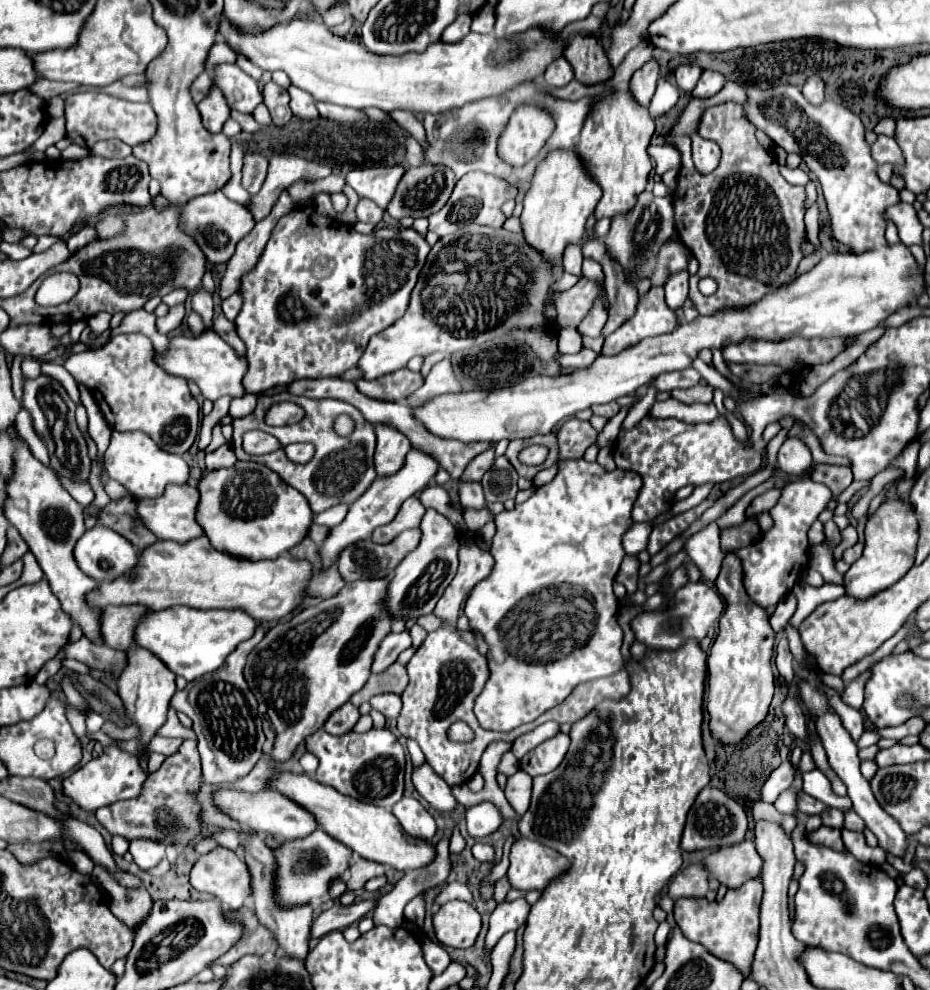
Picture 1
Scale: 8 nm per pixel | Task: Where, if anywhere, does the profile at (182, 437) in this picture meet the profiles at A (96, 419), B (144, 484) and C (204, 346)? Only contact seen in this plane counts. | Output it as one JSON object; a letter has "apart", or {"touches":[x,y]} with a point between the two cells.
{"A":{"touches":[96,405]},"B":{"touches":[151,438]},"C":{"touches":[166,371]}}

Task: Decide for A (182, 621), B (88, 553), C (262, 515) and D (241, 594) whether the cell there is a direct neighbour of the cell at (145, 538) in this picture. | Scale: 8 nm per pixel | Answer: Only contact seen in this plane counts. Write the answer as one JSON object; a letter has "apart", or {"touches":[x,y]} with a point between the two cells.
{"A":"apart","B":{"touches":[120,535]},"C":"apart","D":{"touches":[147,545]}}

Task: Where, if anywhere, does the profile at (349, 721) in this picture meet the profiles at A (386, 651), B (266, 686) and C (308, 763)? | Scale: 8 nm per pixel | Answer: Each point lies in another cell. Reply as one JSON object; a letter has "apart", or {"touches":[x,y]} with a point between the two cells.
{"A":"apart","B":{"touches":[333,711]},"C":"apart"}

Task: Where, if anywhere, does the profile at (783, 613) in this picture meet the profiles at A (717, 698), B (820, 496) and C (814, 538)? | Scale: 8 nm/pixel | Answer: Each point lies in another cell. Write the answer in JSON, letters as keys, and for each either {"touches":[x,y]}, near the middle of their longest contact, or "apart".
{"A":{"touches":[770,624]},"B":{"touches":[779,601]},"C":"apart"}

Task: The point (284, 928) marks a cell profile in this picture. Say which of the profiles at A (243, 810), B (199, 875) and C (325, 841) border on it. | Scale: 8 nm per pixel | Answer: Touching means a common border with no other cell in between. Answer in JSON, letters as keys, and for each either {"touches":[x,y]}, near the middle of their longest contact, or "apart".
{"A":{"touches":[259,832]},"B":{"touches":[250,879]},"C":{"touches":[273,888]}}

